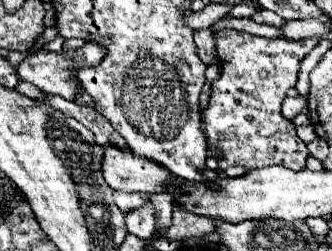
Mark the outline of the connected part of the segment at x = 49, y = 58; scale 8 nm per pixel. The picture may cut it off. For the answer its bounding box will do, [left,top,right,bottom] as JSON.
[18,43,104,101]

